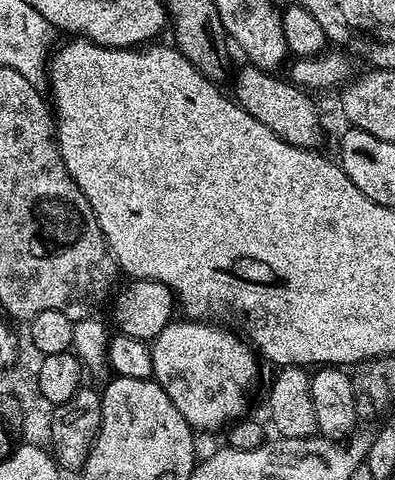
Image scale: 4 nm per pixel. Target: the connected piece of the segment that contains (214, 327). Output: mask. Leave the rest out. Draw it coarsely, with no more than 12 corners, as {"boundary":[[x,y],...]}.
{"boundary":[[180,317],[150,343],[152,378],[197,432],[245,418],[257,352]]}

